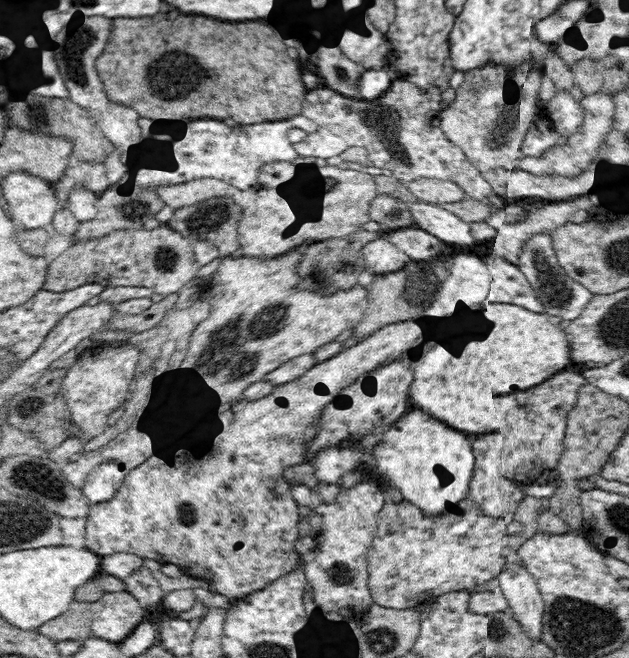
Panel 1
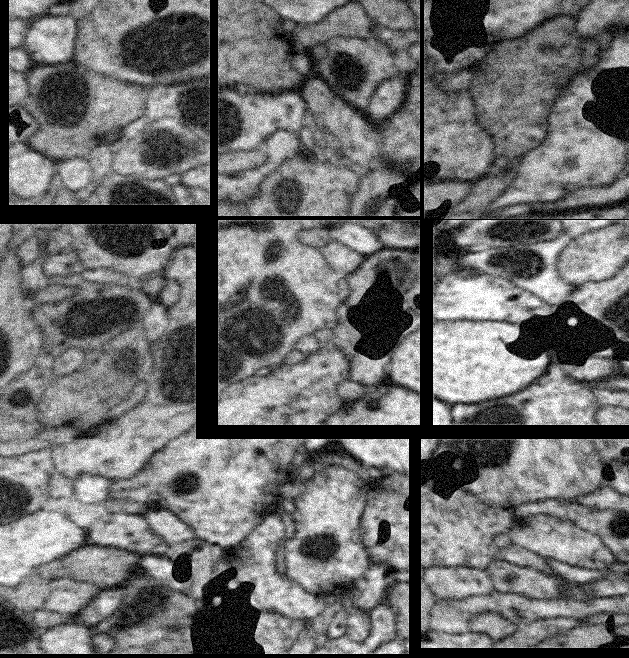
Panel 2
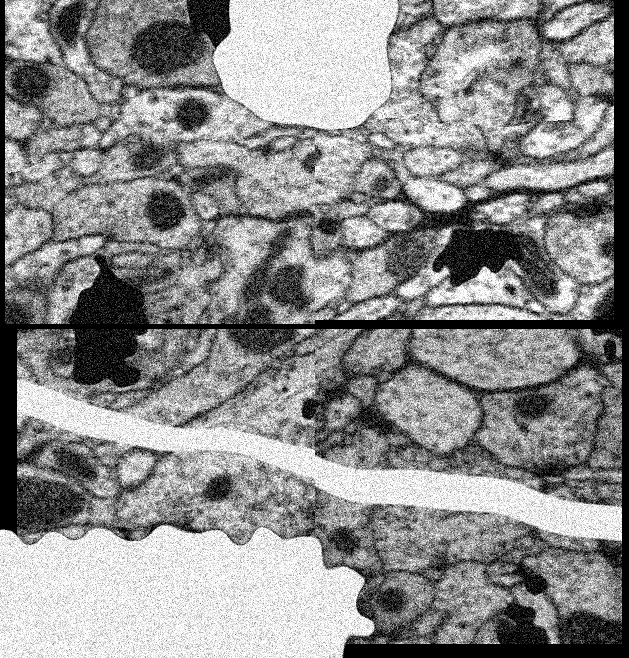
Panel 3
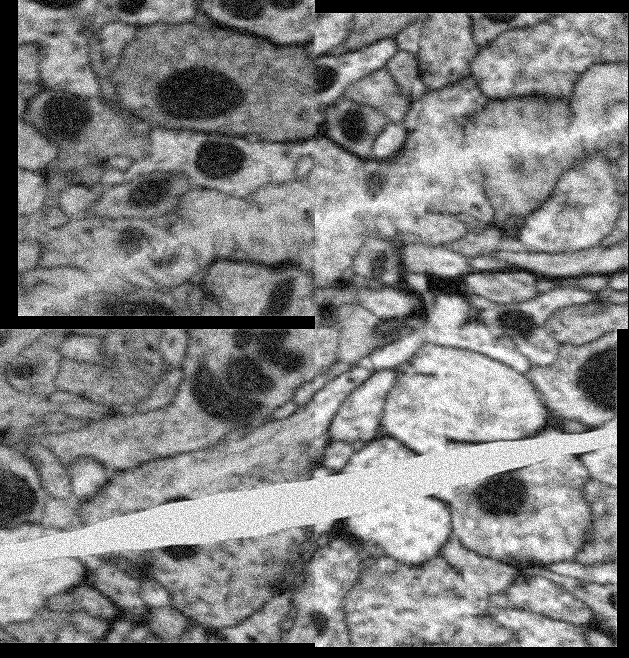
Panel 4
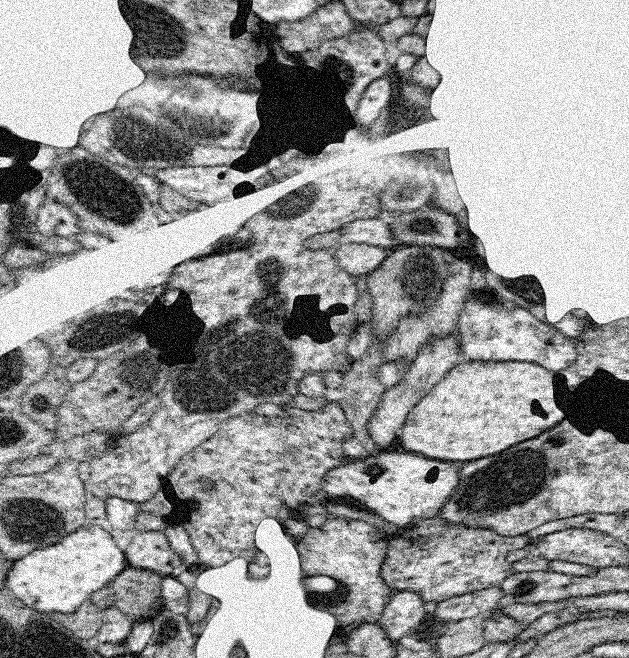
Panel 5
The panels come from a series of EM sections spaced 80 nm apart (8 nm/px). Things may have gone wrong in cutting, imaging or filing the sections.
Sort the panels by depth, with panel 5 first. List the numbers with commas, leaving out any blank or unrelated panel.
5, 2, 4, 3, 1

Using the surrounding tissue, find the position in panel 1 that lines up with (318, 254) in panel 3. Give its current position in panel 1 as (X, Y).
(334, 281)

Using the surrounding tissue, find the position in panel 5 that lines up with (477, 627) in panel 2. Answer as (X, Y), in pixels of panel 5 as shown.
(490, 642)

